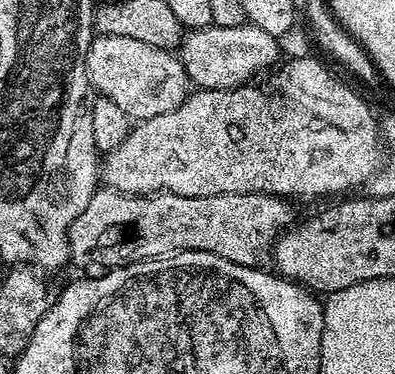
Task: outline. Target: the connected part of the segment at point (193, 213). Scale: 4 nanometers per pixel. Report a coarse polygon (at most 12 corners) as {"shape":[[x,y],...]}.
{"shape":[[98,189],[68,230],[92,277],[205,251],[255,267],[293,226],[279,195]]}

